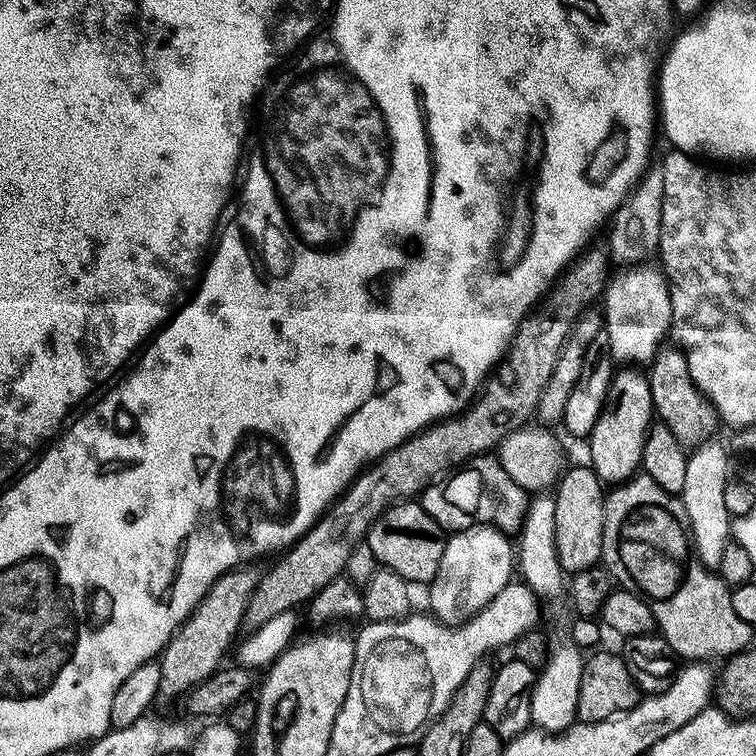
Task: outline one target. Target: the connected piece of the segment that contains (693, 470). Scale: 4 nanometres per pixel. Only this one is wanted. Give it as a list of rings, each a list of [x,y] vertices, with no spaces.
[[[717,442],[703,444],[689,455],[686,462],[686,486],[678,494],[686,506],[690,518],[690,530],[696,542],[696,553],[706,567],[719,569],[722,554],[730,543],[733,517],[729,516],[725,505],[725,493],[730,481],[728,474],[728,452]]]

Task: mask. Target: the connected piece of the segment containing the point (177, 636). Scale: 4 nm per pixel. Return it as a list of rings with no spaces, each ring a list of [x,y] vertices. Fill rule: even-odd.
[[[241,566],[219,576],[208,593],[200,599],[198,606],[192,610],[192,615],[174,633],[172,640],[158,657],[162,670],[159,695],[161,701],[172,700],[175,696],[187,696],[194,685],[210,678],[210,674],[221,667],[223,660],[220,659],[223,658],[224,651],[233,647],[232,638],[241,635],[246,606],[262,577],[254,569],[252,566]]]

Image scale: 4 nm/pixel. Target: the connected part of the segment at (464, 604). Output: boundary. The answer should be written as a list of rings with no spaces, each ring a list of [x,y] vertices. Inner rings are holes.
[[[475,524],[453,533],[445,541],[438,572],[428,586],[431,615],[445,625],[459,625],[488,605],[514,574],[514,548],[509,540],[492,525]]]

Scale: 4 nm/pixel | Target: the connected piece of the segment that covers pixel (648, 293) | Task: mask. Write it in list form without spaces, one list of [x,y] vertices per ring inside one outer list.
[[[628,266],[611,277],[602,297],[603,331],[608,332],[607,355],[620,366],[648,366],[669,339],[672,311],[668,278],[659,267]]]

